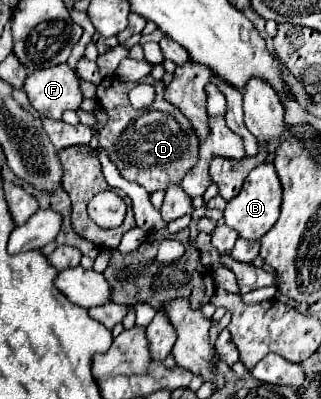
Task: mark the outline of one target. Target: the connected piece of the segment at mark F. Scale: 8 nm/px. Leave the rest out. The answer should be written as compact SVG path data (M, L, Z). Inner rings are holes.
M67 63L33 71L23 85L31 105L41 113L41 117L61 119L65 109L79 109L83 101L81 79L75 69Z

